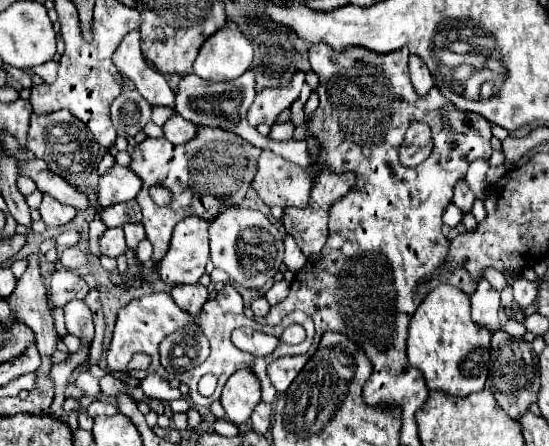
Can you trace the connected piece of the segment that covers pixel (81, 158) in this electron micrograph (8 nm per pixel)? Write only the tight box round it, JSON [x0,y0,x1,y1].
[28,110,98,190]

